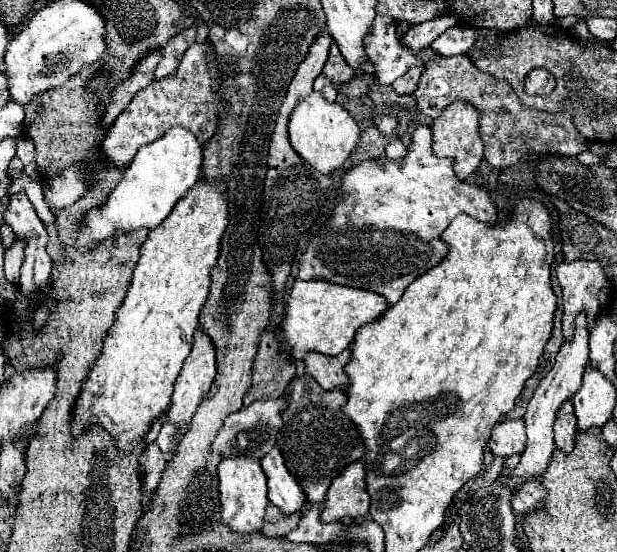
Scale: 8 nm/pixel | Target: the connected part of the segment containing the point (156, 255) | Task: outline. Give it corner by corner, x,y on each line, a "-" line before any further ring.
200,178
198,184
194,184
194,188
190,188
190,192
186,192
186,196
182,200
178,200
178,204
174,206
174,212
170,212
170,216
154,230
150,230
146,242
142,244
140,248
140,260
136,264
136,270
134,270
134,276
132,276
132,284
126,292
126,300
124,304
118,308
116,312
116,322
114,326
110,328
110,332
106,334
104,338
104,350
102,350
102,356
94,362
92,366
92,372
88,374
88,380
82,388
82,394
76,402
76,408
74,408
74,428
72,428
72,434
78,436
82,434
82,430
92,424
92,422
100,422
118,442
116,442
116,448
120,452
130,452
150,430
152,422
170,408
170,396
172,396
172,386
174,386
174,380
178,378
180,374
180,368
186,360
186,356
190,354
190,348
192,348
192,336
198,328
198,316
200,316
200,310
202,310
202,304
206,302
206,296
210,294
210,272
218,260
218,244
220,244
220,236
222,232
226,232
226,224
228,224
228,216
226,216
228,208
226,208
226,196
222,196
222,180
206,180
206,178

